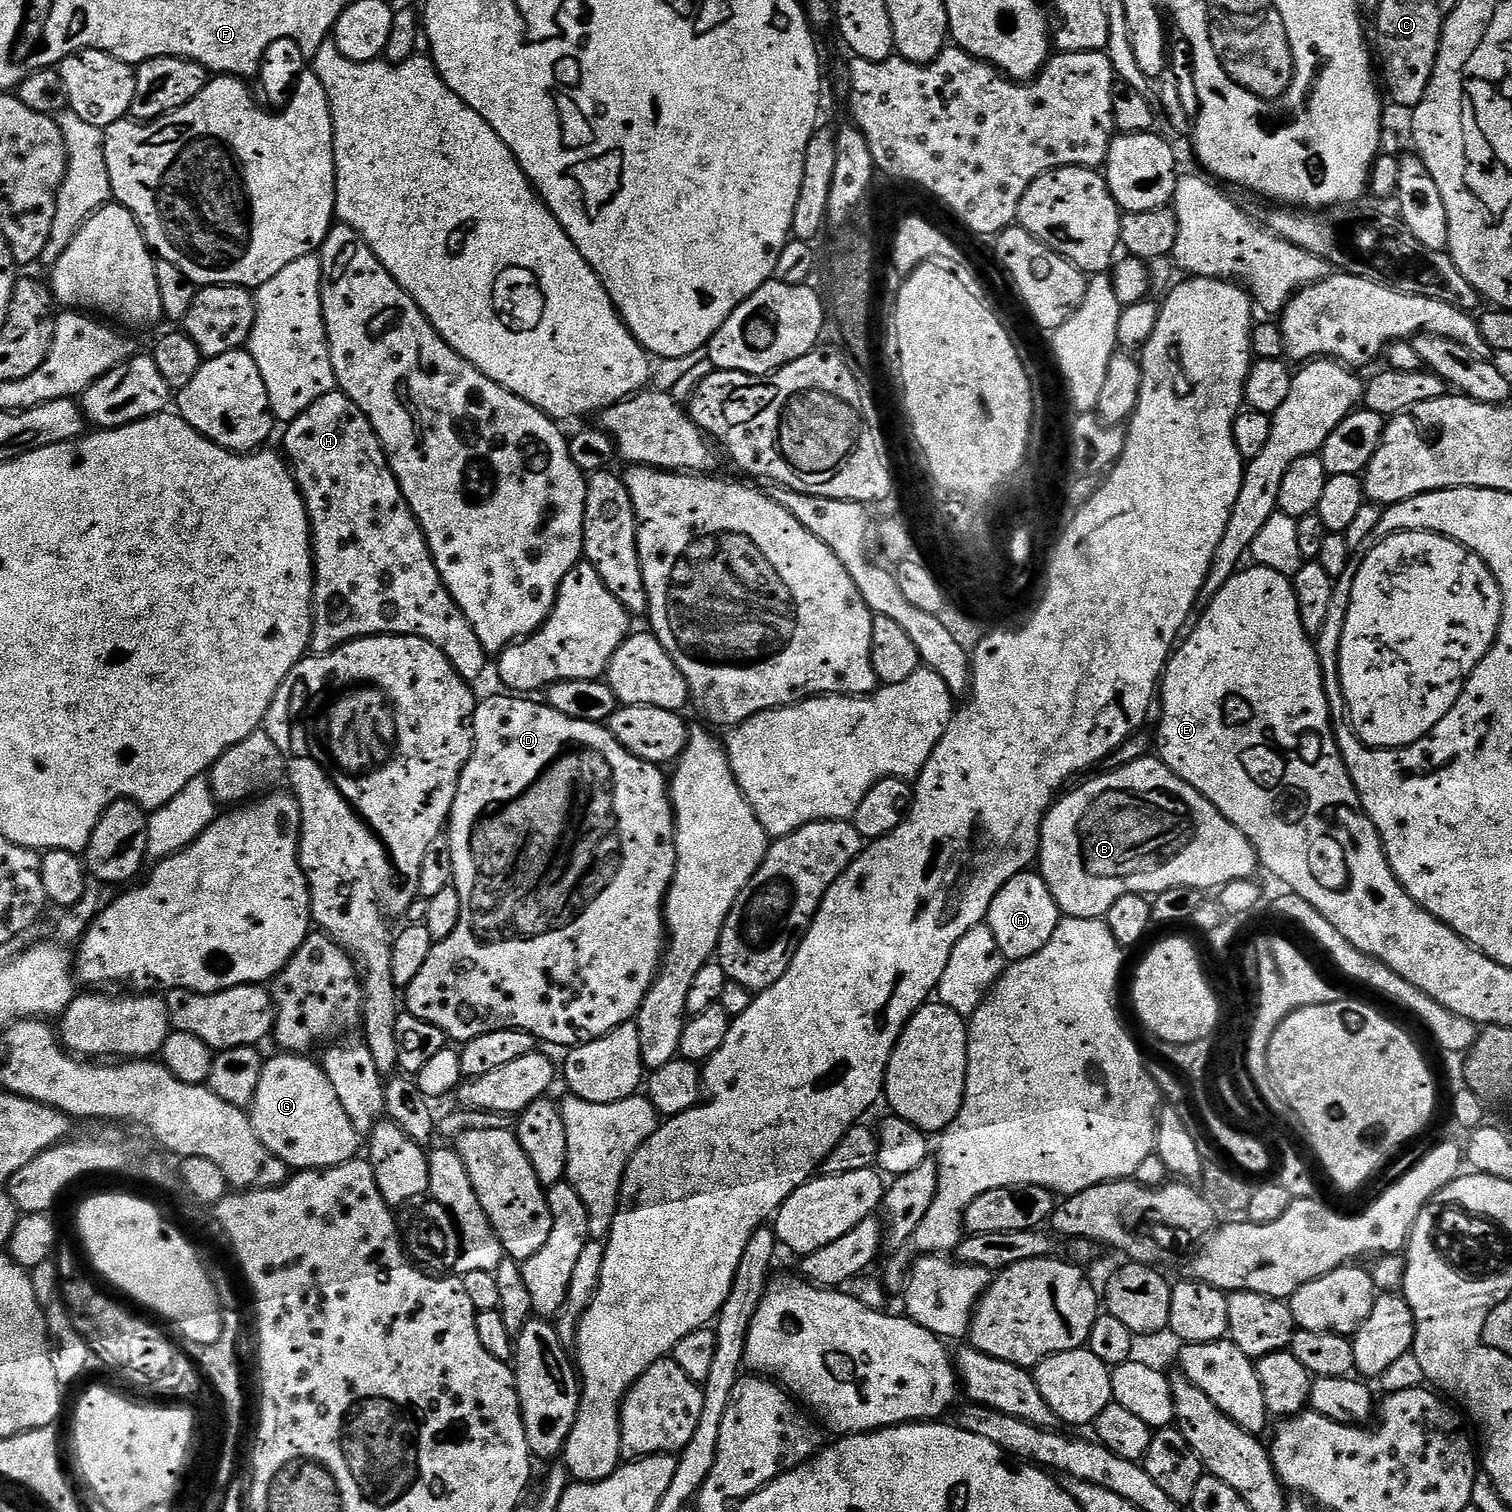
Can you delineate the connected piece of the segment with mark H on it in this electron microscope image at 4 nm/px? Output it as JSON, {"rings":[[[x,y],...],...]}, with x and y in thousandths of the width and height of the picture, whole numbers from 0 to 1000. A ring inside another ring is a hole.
{"rings":[[[223,258],[210,263],[190,283],[187,298],[194,310],[196,320],[204,336],[204,343],[206,345],[208,378],[210,383],[208,386],[206,431],[214,434],[240,421],[276,421],[290,427],[306,450],[314,451],[323,437],[324,439],[323,432],[316,425],[316,419],[313,419],[292,385],[283,357],[266,327],[257,300],[245,276],[232,263]]]}

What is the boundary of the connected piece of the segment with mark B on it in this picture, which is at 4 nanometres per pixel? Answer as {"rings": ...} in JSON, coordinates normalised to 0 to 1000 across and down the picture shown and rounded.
{"rings":[[[761,500],[741,505],[739,511],[718,515],[715,521],[704,523],[694,535],[688,547],[687,576],[704,606],[726,608],[732,606],[734,599],[745,591],[764,594],[769,589],[782,587],[806,589],[814,582],[829,579],[829,562],[821,549],[816,547],[790,520],[774,511],[769,503],[761,503]]]}

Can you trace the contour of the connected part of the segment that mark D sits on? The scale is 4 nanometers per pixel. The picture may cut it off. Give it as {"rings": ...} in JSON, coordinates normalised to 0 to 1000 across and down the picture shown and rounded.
{"rings":[[[333,459],[333,460],[323,460],[317,464],[315,466],[315,472],[312,474],[312,501],[306,509],[304,517],[303,517],[303,525],[300,529],[299,538],[296,540],[295,546],[295,558],[296,562],[299,563],[299,581],[300,587],[303,589],[306,602],[304,603],[304,609],[298,618],[298,620],[286,624],[286,630],[282,634],[279,642],[273,647],[269,652],[270,658],[269,669],[273,672],[279,673],[285,677],[289,677],[294,683],[294,686],[299,685],[304,689],[309,689],[316,687],[319,684],[324,684],[329,681],[335,680],[342,680],[346,683],[349,683],[355,687],[360,688],[362,690],[376,690],[380,692],[387,688],[391,688],[396,685],[399,685],[405,683],[409,679],[416,677],[423,670],[425,663],[427,657],[431,654],[431,650],[434,648],[434,644],[437,642],[439,628],[440,626],[440,612],[439,610],[439,597],[442,595],[442,588],[444,587],[444,582],[447,578],[447,556],[446,555],[446,538],[443,528],[443,519],[438,513],[437,509],[433,505],[428,505],[426,503],[423,503],[419,499],[415,497],[408,489],[405,487],[399,479],[391,479],[387,476],[380,476],[374,472],[372,472],[369,469],[363,467],[362,465],[354,466],[354,462],[345,462],[341,459]]]}

